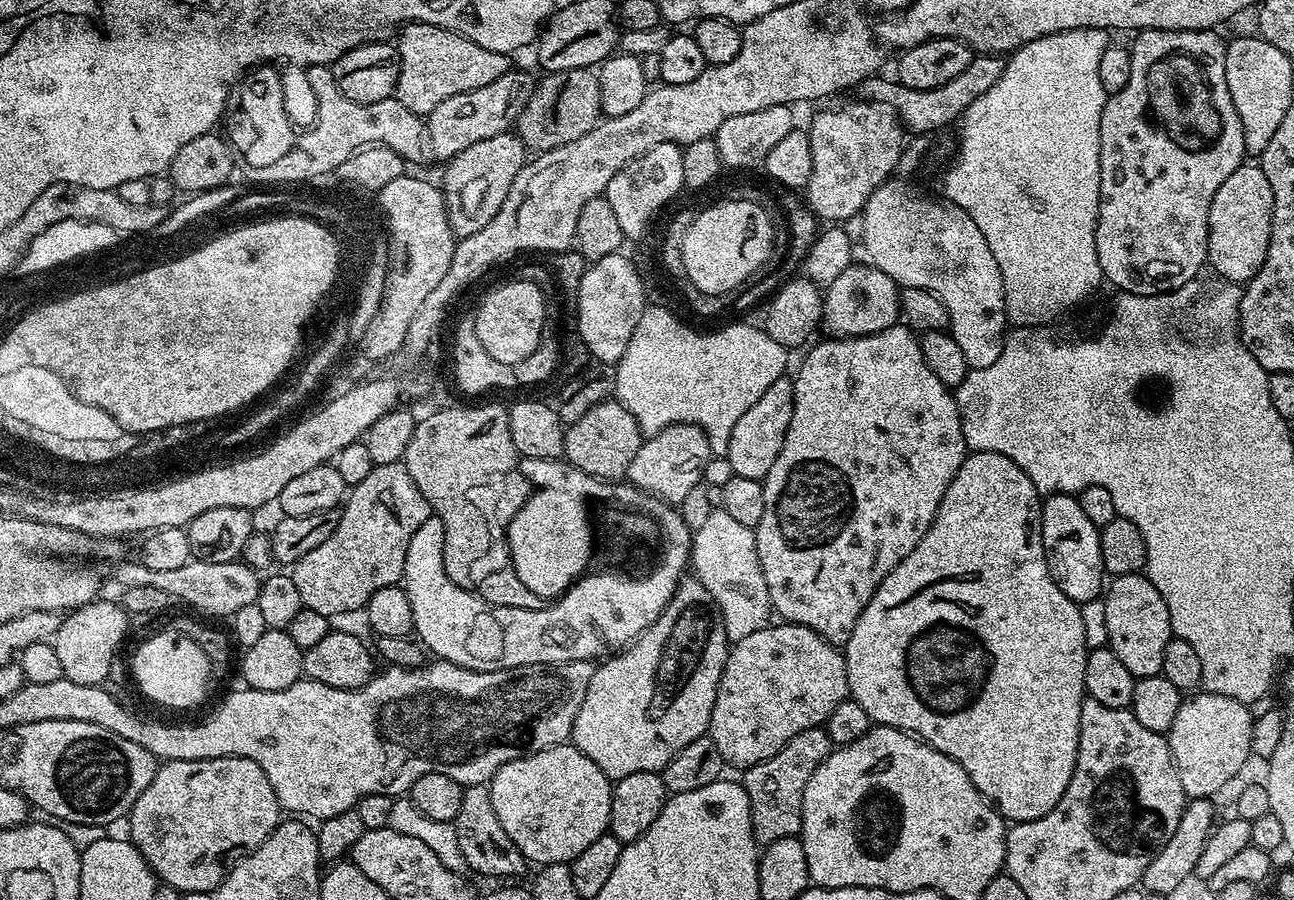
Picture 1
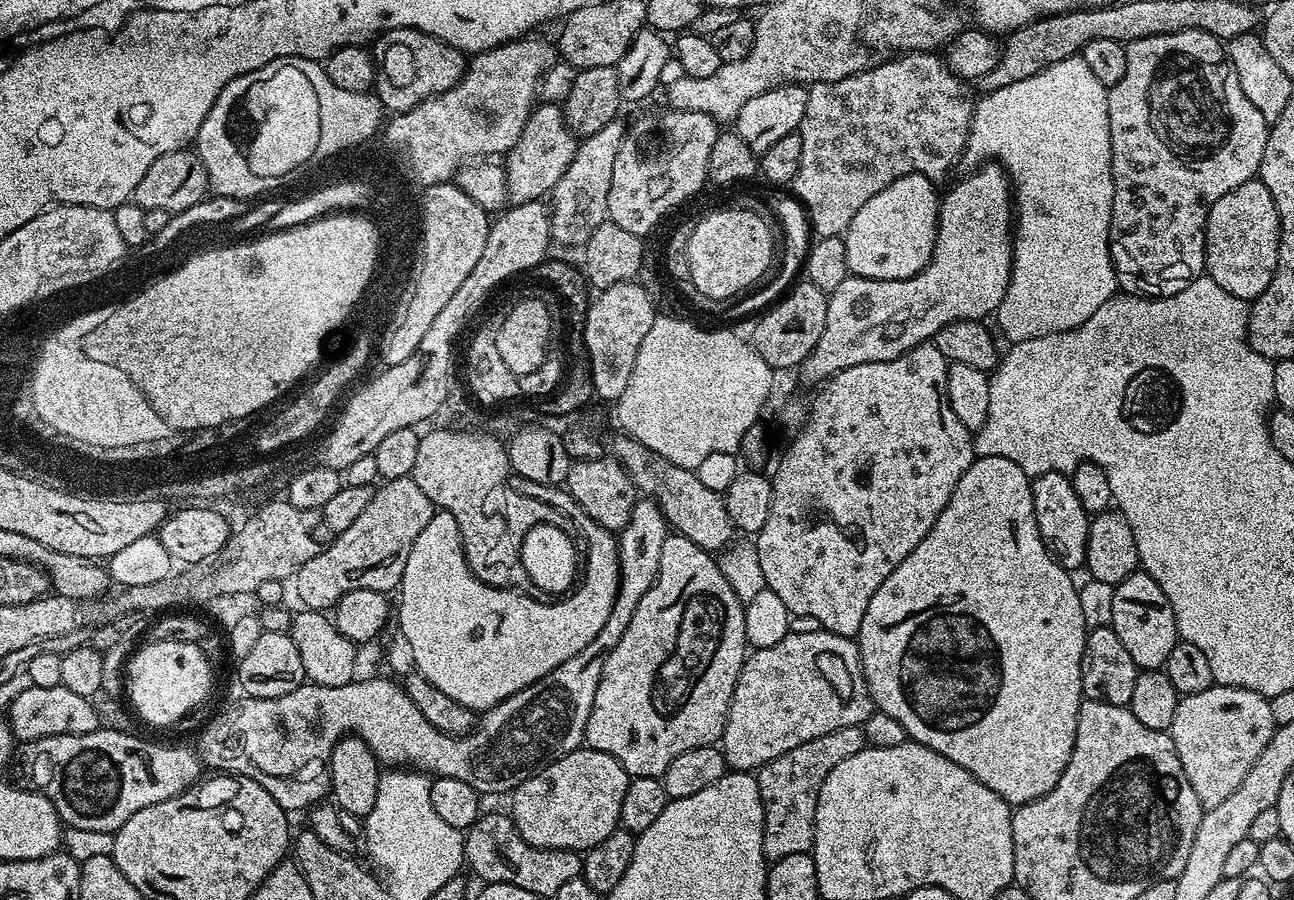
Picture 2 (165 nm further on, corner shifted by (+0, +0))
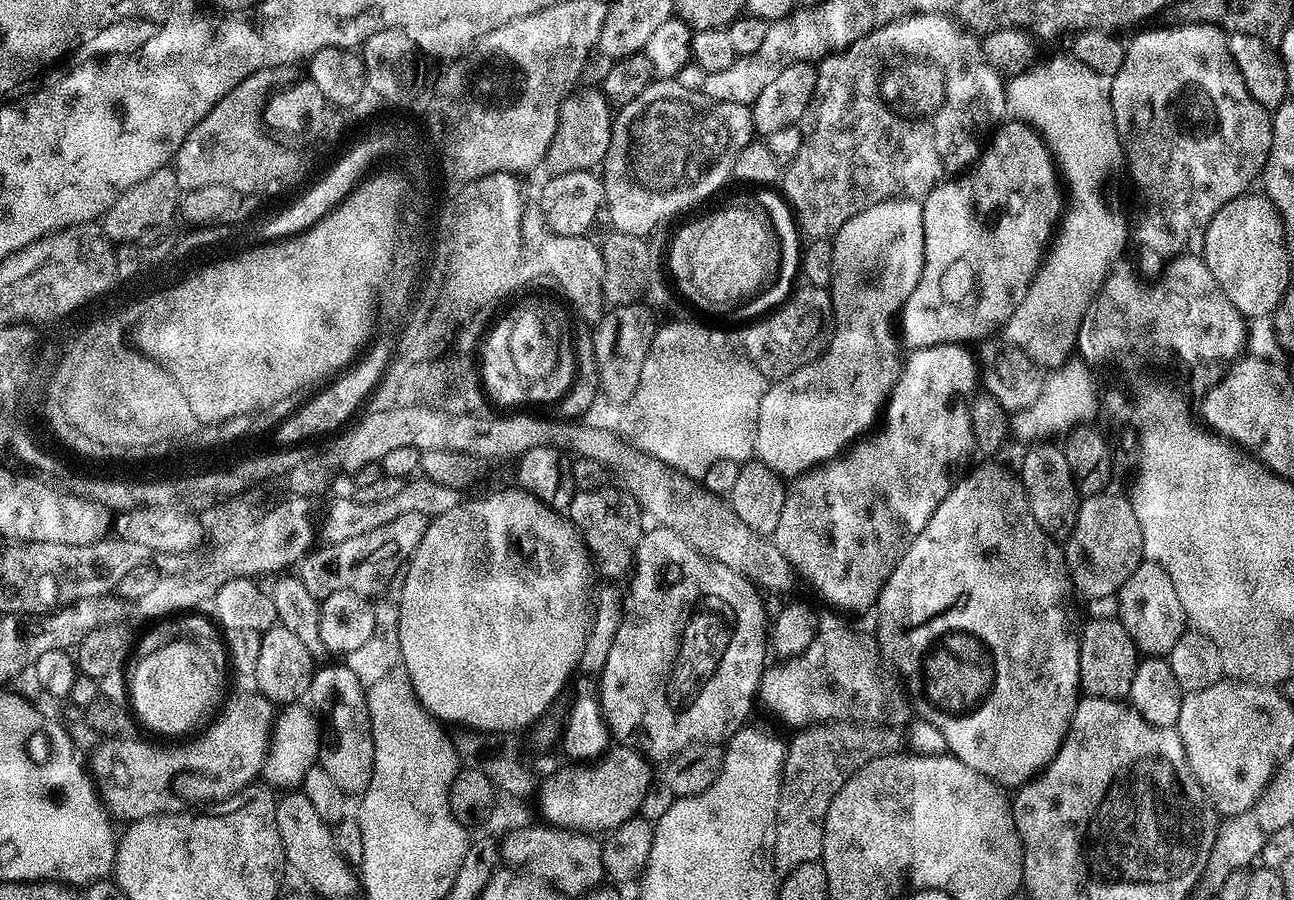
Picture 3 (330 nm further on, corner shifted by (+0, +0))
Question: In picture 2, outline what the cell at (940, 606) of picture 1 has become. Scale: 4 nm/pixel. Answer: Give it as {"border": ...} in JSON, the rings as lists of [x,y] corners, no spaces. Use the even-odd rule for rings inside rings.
{"border":[[[979,457],[973,459],[972,465],[958,478],[950,502],[938,514],[930,534],[910,550],[910,554],[899,566],[874,590],[870,606],[866,606],[866,618],[858,633],[860,661],[864,677],[868,683],[868,693],[877,709],[902,725],[905,737],[915,743],[926,746],[962,766],[982,786],[994,790],[1009,806],[1029,804],[1054,790],[1076,741],[1078,714],[1084,691],[1082,690],[1082,654],[1086,646],[1090,623],[1084,617],[1084,604],[1080,601],[1080,592],[1071,580],[1069,569],[1064,568],[1048,552],[1042,542],[1038,522],[1034,518],[1034,498],[1032,497],[1032,480],[1009,458]]]}

